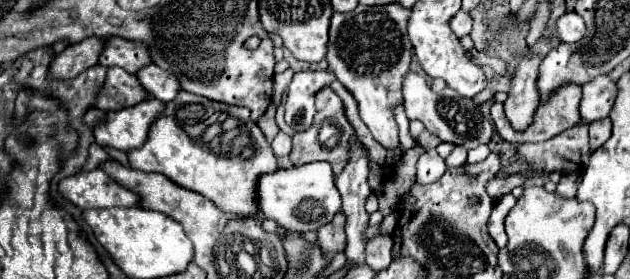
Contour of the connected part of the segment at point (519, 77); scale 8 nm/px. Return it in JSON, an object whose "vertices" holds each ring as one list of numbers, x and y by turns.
{"vertices":[[527,55,519,59,515,77,511,79,509,99,505,101,505,115,511,121,515,131,525,131,539,105,539,93,535,89,537,83,537,69,541,59,535,55]]}

